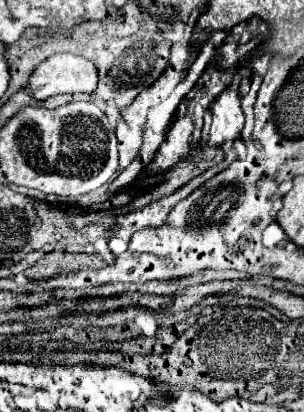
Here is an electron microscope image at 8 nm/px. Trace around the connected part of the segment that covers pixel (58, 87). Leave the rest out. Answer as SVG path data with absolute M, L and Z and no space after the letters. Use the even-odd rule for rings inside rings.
M56 53L34 69L28 91L36 101L42 101L58 93L92 93L96 83L96 63L74 53Z

